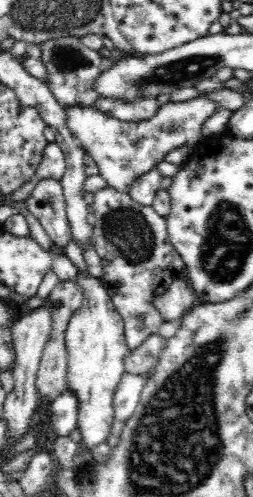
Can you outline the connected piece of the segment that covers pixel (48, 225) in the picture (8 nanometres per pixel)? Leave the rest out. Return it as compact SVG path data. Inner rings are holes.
M37 180L35 188L25 198L25 203L29 212L39 220L50 240L61 248L66 247L72 238L60 181Z

